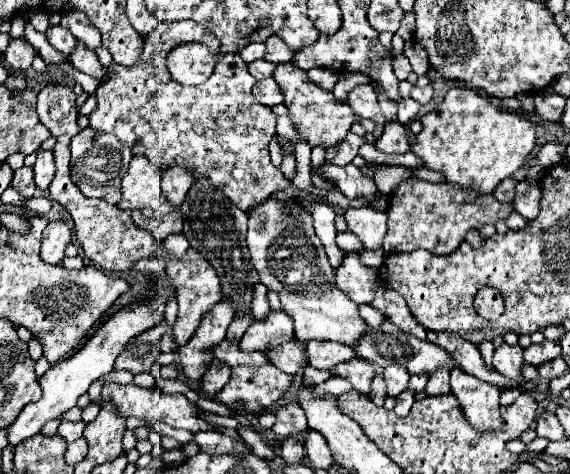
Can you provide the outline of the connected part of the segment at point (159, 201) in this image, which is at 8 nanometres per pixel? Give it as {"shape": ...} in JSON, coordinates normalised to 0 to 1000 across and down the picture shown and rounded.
{"shape":[[[235,329],[214,376],[211,443],[246,443],[253,456],[281,460],[302,443],[281,397],[281,359],[256,329]]]}

